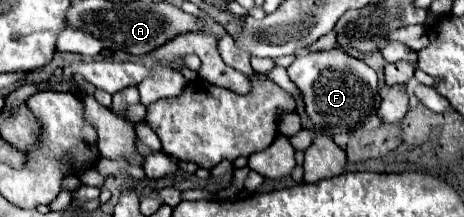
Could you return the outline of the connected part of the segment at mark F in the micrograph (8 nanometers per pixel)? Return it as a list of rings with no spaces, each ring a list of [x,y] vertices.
[[[302,50],[288,68],[288,76],[298,86],[306,116],[314,122],[314,128],[324,130],[330,136],[340,132],[354,132],[356,124],[358,126],[366,124],[380,106],[376,72],[342,50],[328,50],[328,52]]]

